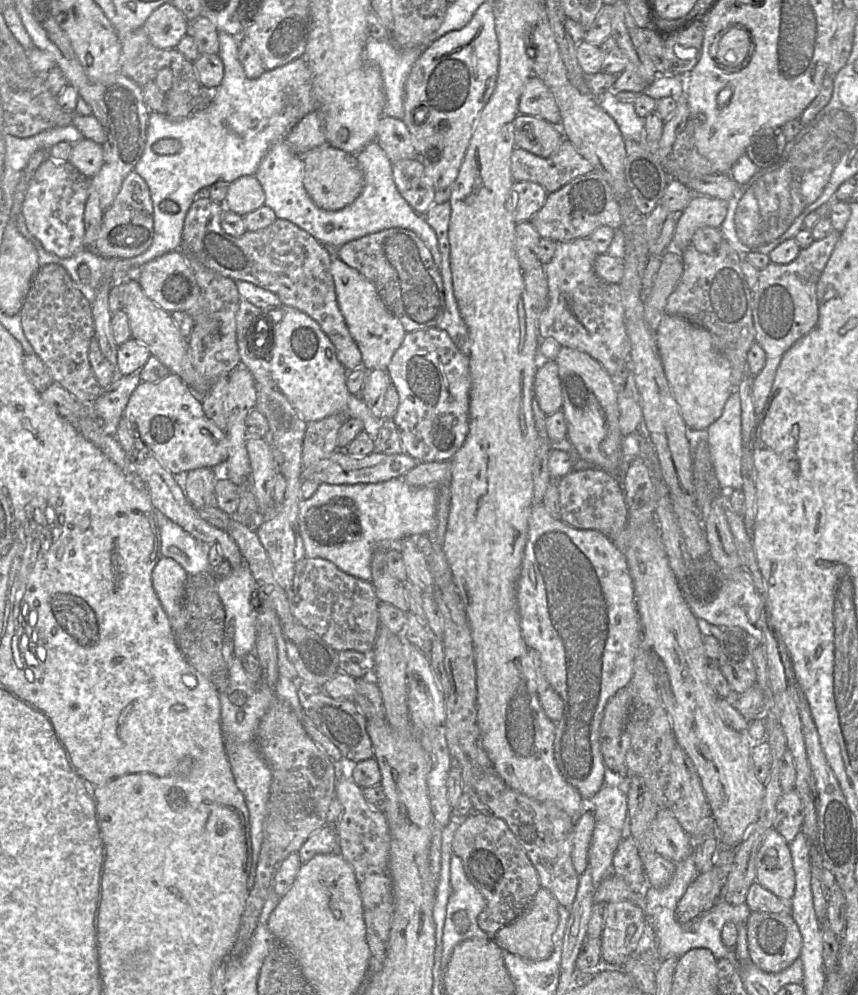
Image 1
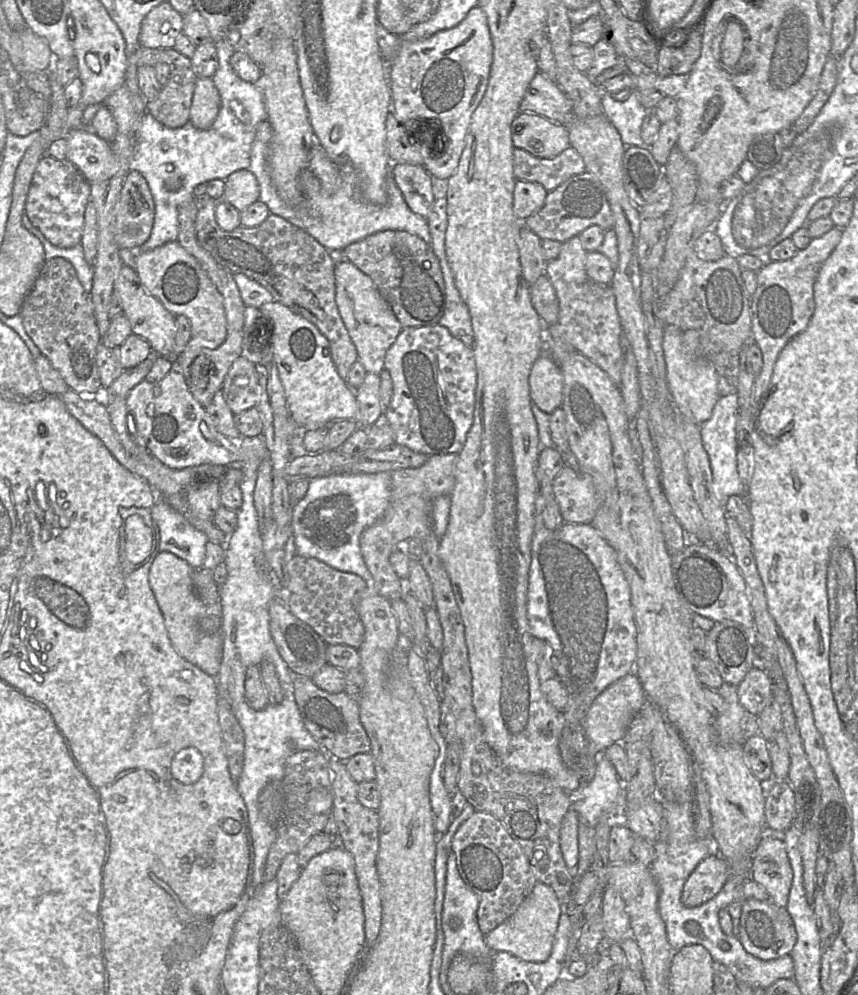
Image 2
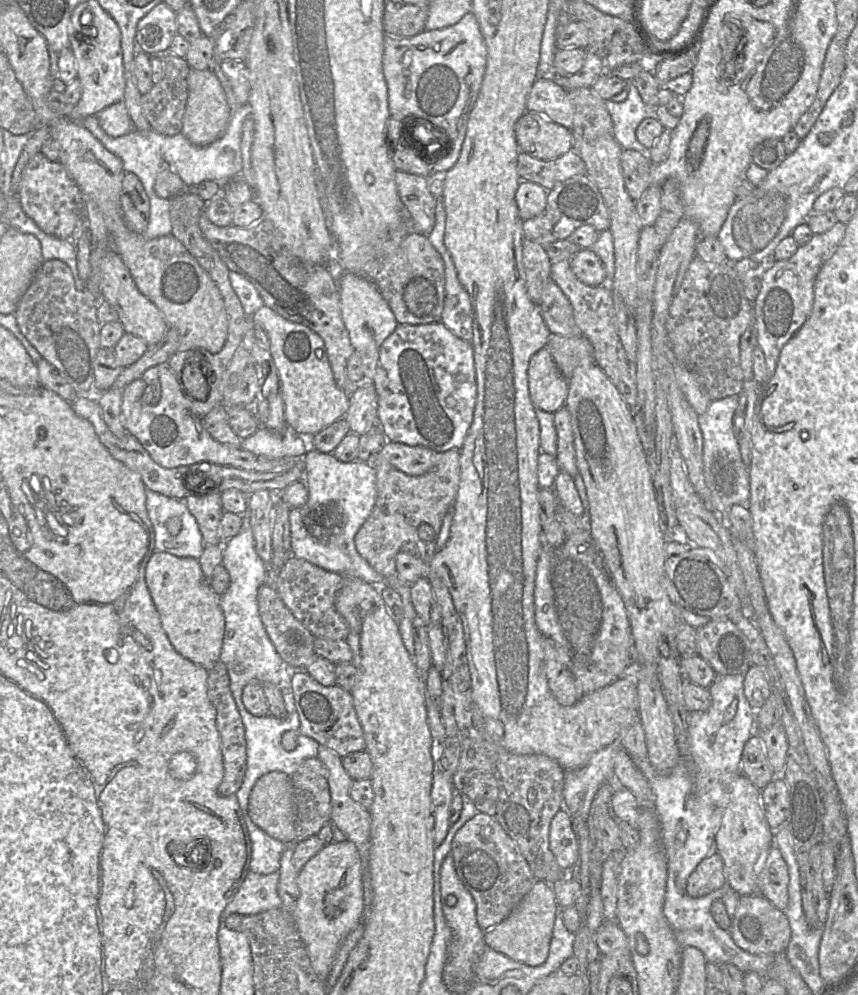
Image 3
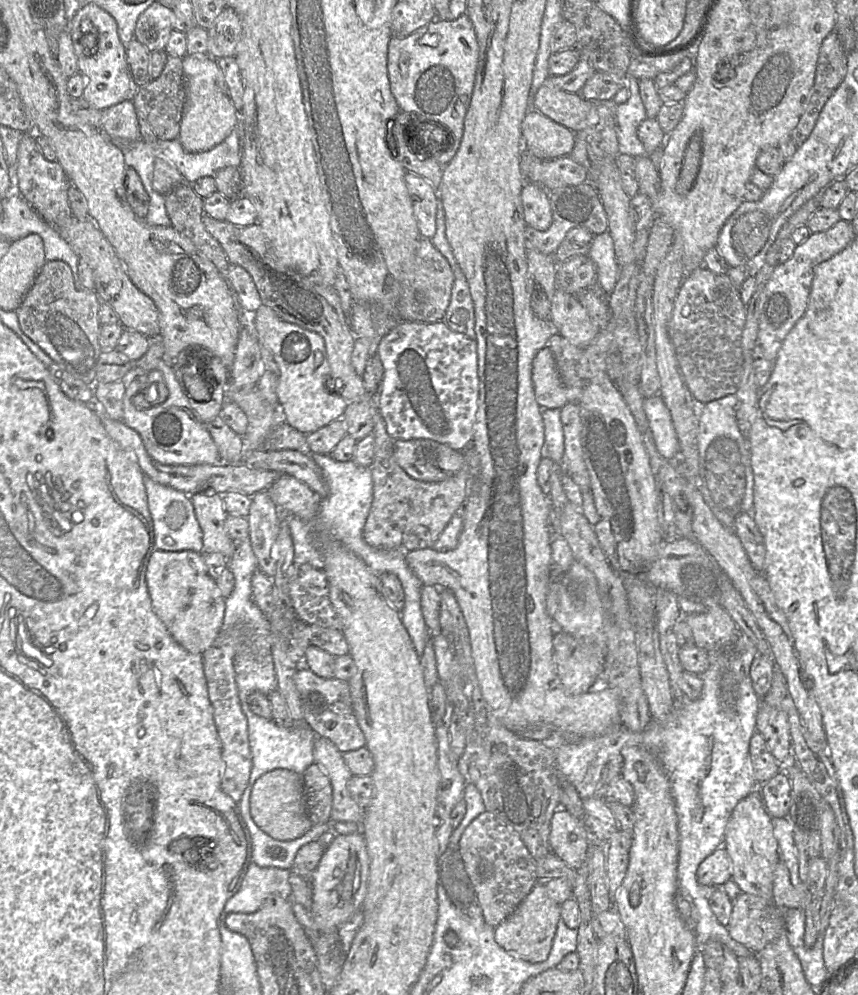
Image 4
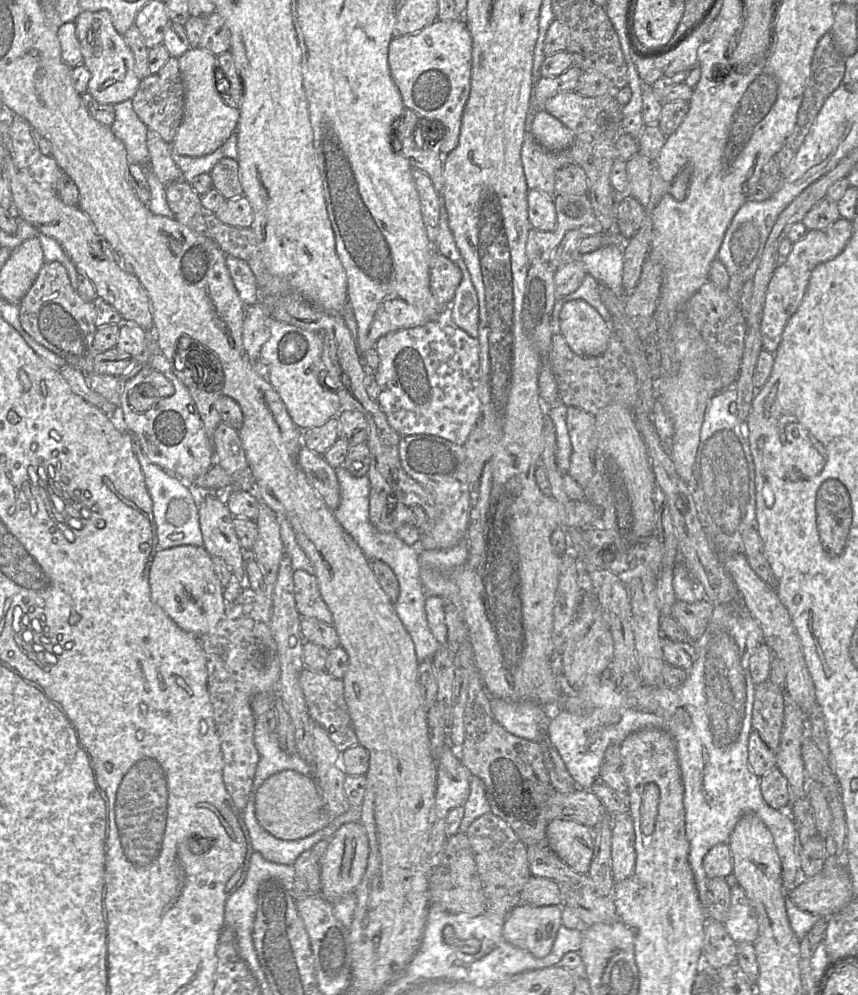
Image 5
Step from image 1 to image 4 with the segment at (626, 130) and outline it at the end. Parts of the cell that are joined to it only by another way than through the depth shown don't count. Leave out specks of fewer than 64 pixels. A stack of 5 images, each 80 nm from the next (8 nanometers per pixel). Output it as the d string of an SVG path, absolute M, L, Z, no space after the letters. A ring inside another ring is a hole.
M627 75L623 87L628 88L630 97L625 103L614 106L619 152L634 158L648 156L637 136L639 125L647 118L638 81Z

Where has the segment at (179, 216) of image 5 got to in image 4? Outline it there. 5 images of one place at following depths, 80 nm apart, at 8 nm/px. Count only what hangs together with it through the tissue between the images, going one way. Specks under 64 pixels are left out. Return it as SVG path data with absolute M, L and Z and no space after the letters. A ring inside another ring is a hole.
M184 182L173 188L166 196L166 211L171 226L189 238L228 281L229 262L221 245L203 224L204 199L198 196L192 185Z

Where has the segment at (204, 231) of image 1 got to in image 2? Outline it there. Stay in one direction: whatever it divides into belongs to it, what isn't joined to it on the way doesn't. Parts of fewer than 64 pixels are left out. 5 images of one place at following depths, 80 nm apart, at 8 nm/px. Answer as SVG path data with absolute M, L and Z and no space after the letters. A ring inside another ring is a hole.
M206 194L194 198L198 208L195 231L199 245L218 265L233 275L244 274L269 291L275 302L285 305L294 313L313 323L327 338L330 357L339 376L346 381L351 367L358 361L358 354L336 304L335 265L331 253L305 230L275 214L270 214L259 226L253 228L239 226L233 231L225 231L215 219L216 201L207 197Z

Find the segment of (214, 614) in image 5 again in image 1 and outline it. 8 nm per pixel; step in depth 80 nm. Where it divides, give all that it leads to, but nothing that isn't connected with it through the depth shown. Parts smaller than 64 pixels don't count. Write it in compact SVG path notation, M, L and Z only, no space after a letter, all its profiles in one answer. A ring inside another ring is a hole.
M162 556L152 571L152 584L174 635L185 626L182 611L187 572L174 559Z

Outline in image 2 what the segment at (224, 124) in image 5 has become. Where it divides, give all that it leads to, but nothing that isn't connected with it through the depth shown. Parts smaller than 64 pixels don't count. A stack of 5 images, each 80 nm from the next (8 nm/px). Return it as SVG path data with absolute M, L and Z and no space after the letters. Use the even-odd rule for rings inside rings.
M197 77L189 122L198 129L209 128L220 109L220 96L212 78Z

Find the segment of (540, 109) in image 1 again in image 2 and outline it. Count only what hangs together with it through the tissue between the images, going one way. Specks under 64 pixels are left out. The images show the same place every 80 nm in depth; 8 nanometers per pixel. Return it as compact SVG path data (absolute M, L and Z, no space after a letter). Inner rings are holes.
M540 72L530 82L519 109L522 113L536 113L563 126L569 125L574 118L568 97L554 80Z

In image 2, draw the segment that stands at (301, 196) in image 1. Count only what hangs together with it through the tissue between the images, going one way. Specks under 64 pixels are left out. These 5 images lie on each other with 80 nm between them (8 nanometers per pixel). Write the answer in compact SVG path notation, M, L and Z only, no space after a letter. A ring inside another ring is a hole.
M269 121L260 122L252 143L248 168L258 181L260 187L259 200L269 208L270 213L302 228L329 252L334 250L342 252L352 243L387 230L409 232L422 238L431 246L431 234L427 219L416 215L408 207L391 175L387 179L387 202L384 205L374 205L359 197L359 175L350 164L340 166L342 183L334 193L326 193L321 187L319 179L310 170L305 169L299 176L299 184L306 199L306 209L294 209L287 206L279 197L269 173L268 154L272 136L273 129Z

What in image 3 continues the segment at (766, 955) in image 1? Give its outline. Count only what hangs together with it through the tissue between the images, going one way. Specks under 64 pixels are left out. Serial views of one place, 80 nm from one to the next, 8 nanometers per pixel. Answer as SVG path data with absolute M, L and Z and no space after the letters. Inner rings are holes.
M743 895L739 897L728 931L734 942L751 954L775 955L786 951L791 938L791 929L785 911L775 907L762 895Z

